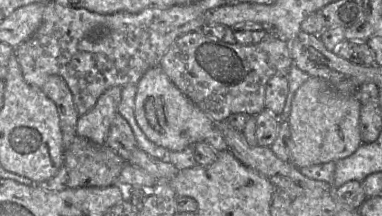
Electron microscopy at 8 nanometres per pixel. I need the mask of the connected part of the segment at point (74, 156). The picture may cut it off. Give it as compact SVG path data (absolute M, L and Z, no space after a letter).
M77 136L64 153L67 187L107 187L115 185L125 160L107 145Z

